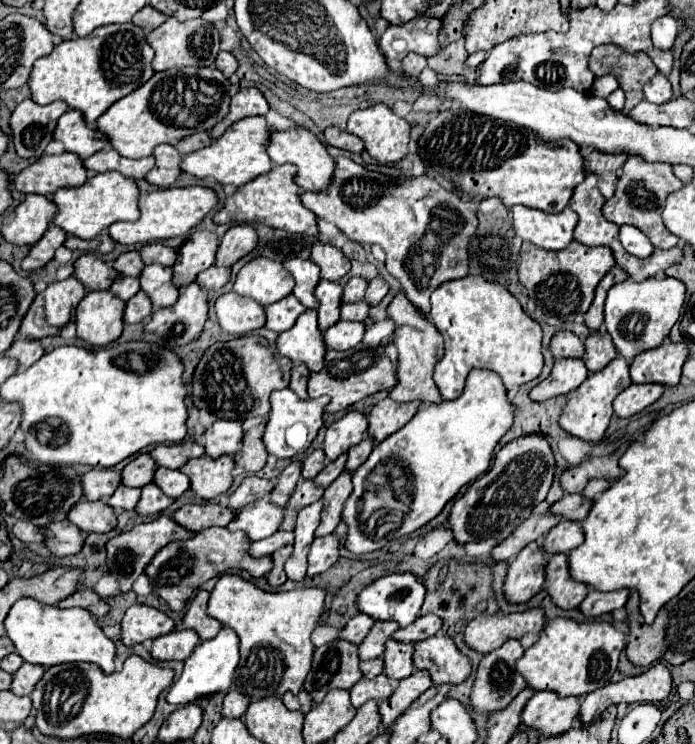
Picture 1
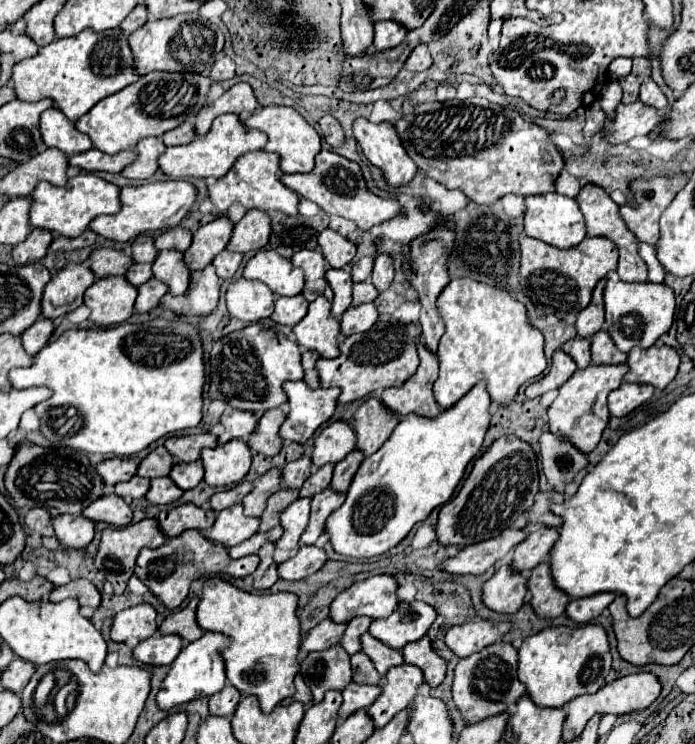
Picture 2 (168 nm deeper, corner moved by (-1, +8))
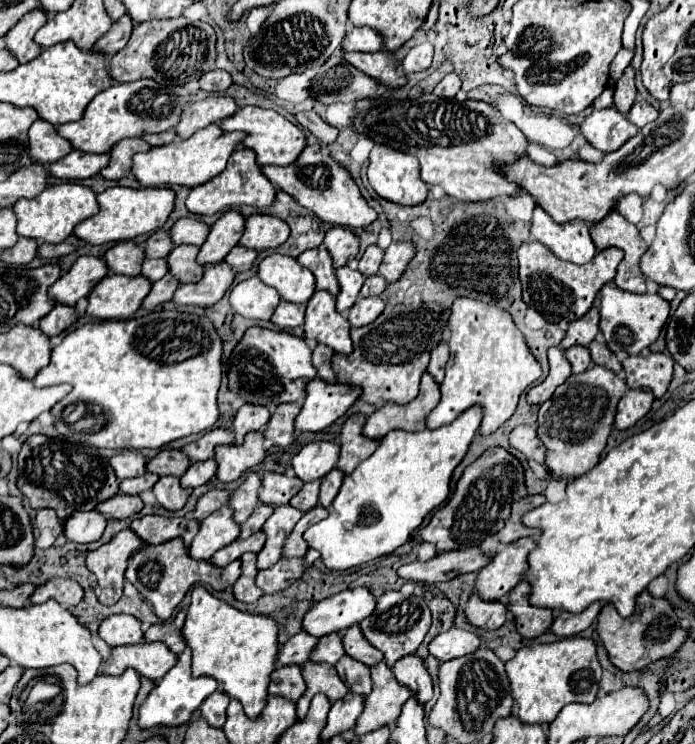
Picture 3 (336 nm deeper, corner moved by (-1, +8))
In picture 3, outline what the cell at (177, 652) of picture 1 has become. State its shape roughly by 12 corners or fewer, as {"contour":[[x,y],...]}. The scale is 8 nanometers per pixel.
{"contour":[[163,642],[113,648],[107,674],[161,680],[177,656]]}

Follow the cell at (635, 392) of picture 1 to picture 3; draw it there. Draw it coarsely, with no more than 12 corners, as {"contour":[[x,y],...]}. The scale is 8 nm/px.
{"contour":[[627,390],[617,404],[615,428],[627,430],[653,404],[651,390]]}

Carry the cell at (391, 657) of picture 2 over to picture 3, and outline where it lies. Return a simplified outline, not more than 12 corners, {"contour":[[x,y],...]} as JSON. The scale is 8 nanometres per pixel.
{"contour":[[359,626],[343,632],[349,656],[367,666],[383,660],[381,650],[369,646]]}

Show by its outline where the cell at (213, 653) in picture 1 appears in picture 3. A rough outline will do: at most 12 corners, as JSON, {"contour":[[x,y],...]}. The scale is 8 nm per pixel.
{"contour":[[191,650],[139,708],[139,726],[179,726],[217,690],[193,676]]}

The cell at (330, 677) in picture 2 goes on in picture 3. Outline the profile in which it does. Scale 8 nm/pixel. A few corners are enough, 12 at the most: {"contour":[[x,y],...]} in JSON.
{"contour":[[307,662],[307,692],[297,702],[297,716],[307,714],[317,692],[331,702],[349,692],[335,666]]}

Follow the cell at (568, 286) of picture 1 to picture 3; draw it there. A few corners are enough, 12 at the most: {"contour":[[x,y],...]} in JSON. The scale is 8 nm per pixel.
{"contour":[[541,242],[517,250],[525,304],[571,322],[615,278],[623,254],[559,260]]}

